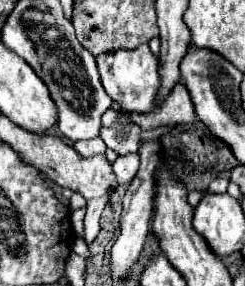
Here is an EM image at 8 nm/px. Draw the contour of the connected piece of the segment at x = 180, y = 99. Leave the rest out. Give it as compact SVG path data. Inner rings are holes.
M178 83L172 89L172 95L164 101L162 109L156 111L148 111L148 113L126 113L130 117L134 117L134 121L138 121L138 127L146 129L156 129L162 125L174 125L174 123L184 123L184 125L192 125L196 123L196 111L190 99L188 89Z

